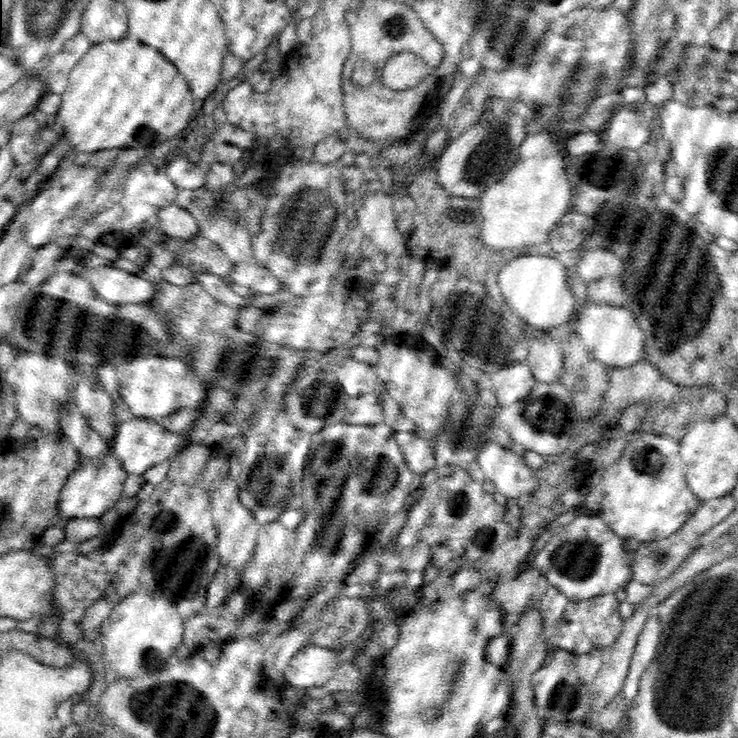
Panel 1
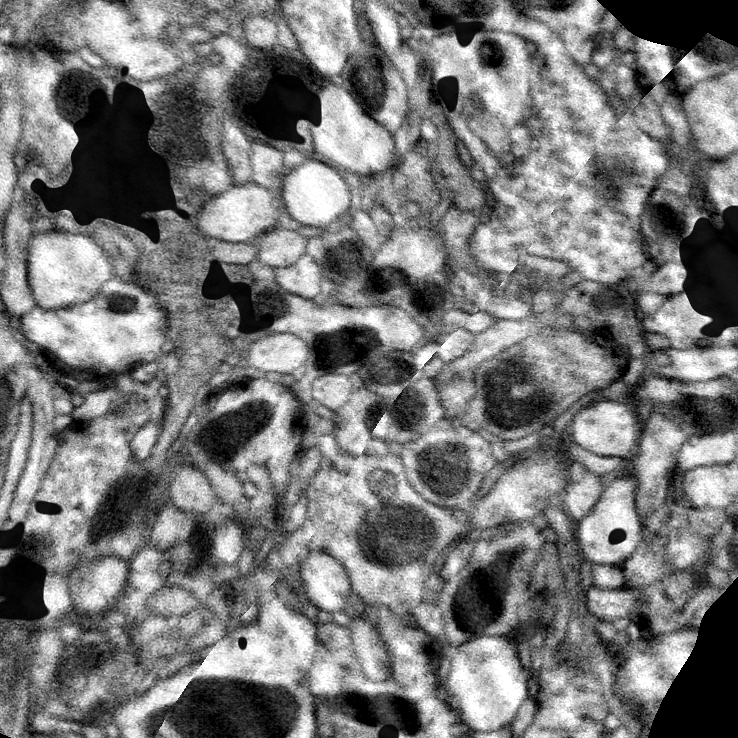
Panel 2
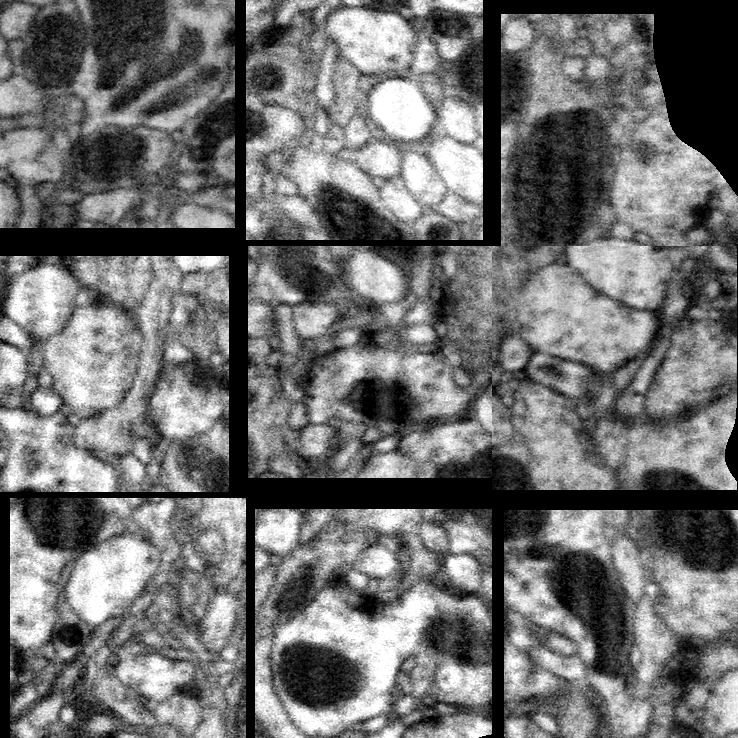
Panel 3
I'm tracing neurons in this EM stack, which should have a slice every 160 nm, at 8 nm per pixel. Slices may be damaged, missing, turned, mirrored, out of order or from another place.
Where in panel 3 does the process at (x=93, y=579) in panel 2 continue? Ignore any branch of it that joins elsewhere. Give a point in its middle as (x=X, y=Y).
(x=462, y=572)

